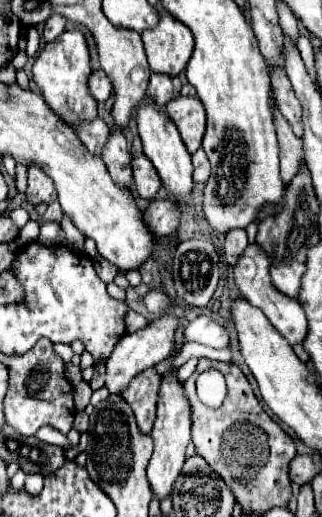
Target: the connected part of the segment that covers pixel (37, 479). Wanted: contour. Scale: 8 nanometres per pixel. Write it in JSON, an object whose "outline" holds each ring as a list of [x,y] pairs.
{"outline":[[[29,473],[25,479],[25,487],[29,489],[31,495],[37,495],[43,487],[43,475],[41,473]]]}

